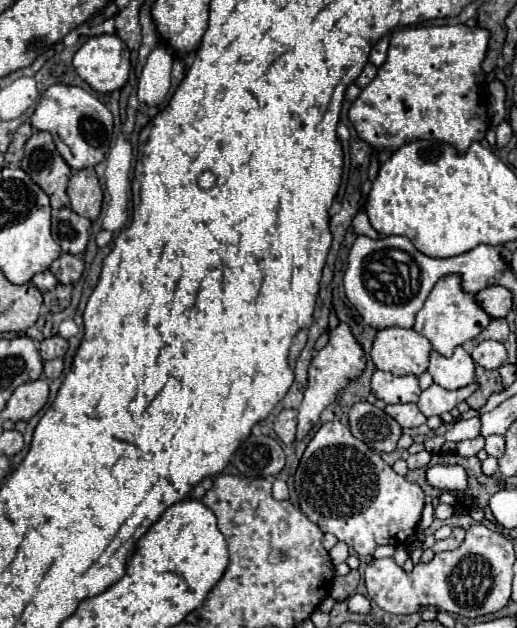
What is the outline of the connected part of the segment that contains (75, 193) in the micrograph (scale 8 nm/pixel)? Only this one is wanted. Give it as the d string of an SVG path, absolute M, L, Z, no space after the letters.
M81 169L75 171L67 195L71 199L71 209L91 221L95 221L101 213L101 203L103 203L103 191L99 187L99 179L95 175L95 169Z

